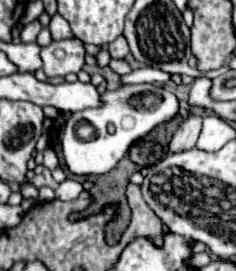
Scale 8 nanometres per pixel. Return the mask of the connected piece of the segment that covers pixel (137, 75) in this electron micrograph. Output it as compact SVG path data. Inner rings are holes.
M144 66L133 70L127 75L121 77L124 85L141 84L141 83L160 83L164 84L171 80L171 74L157 69L157 67Z

